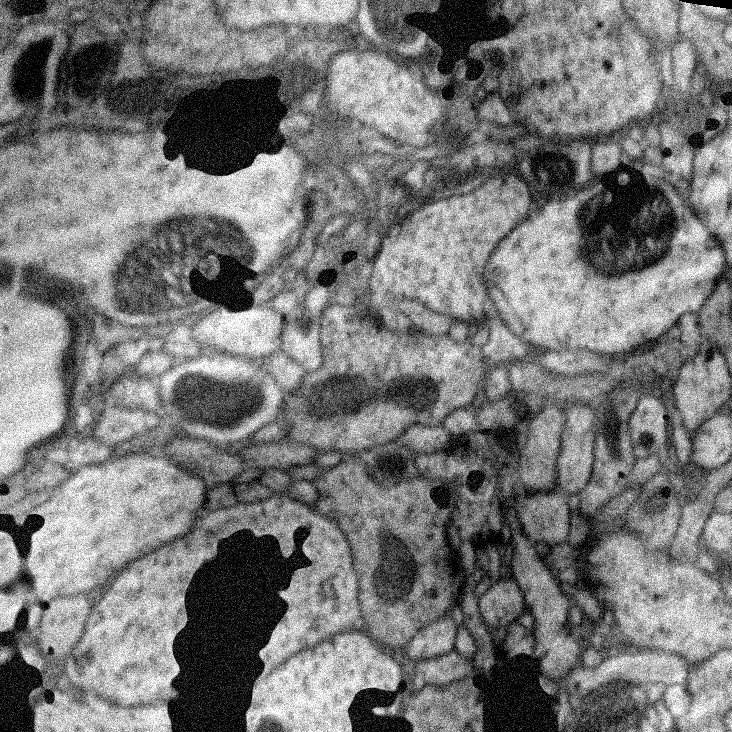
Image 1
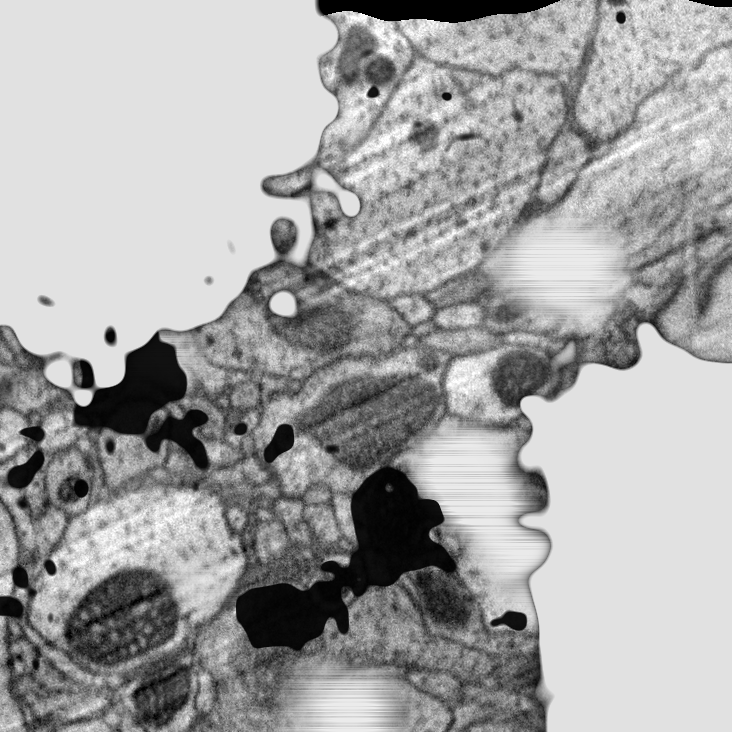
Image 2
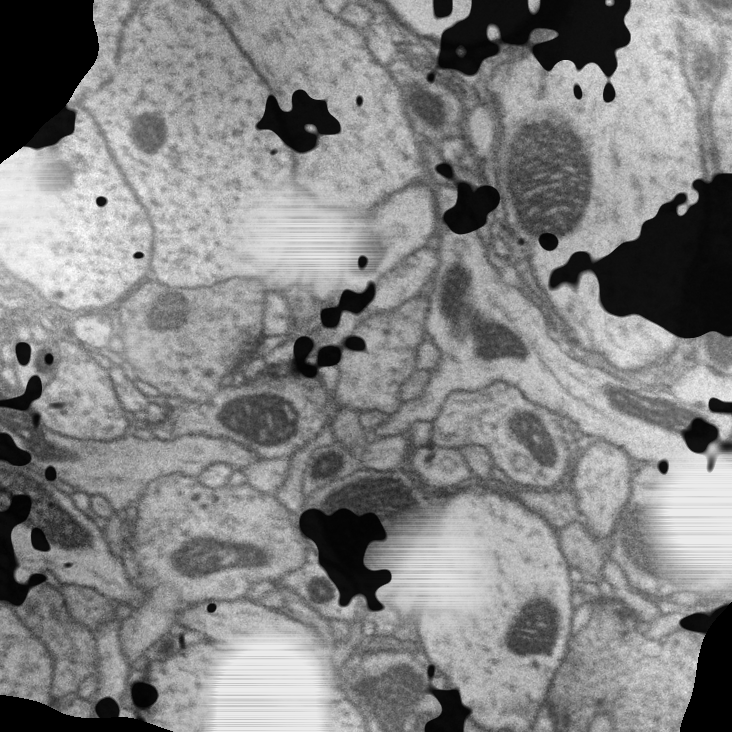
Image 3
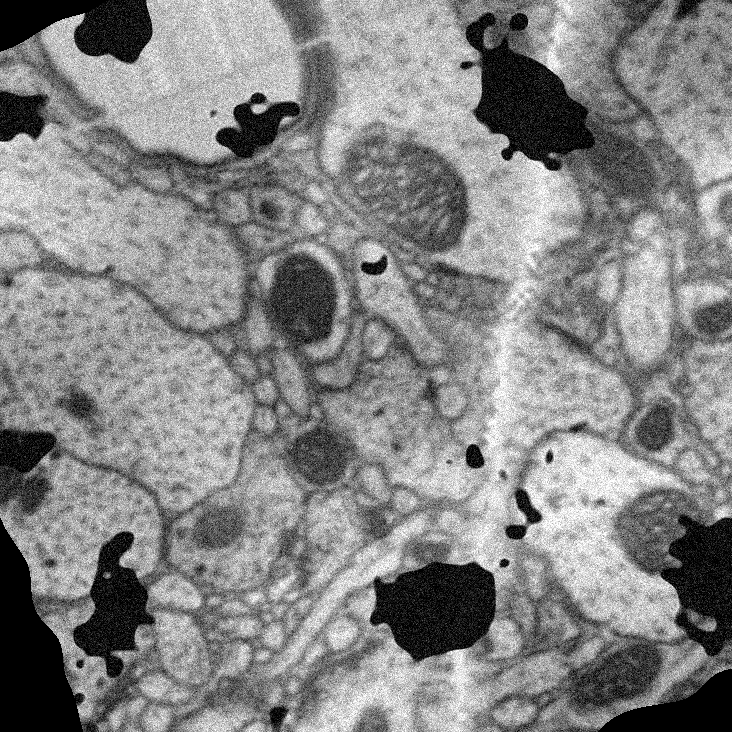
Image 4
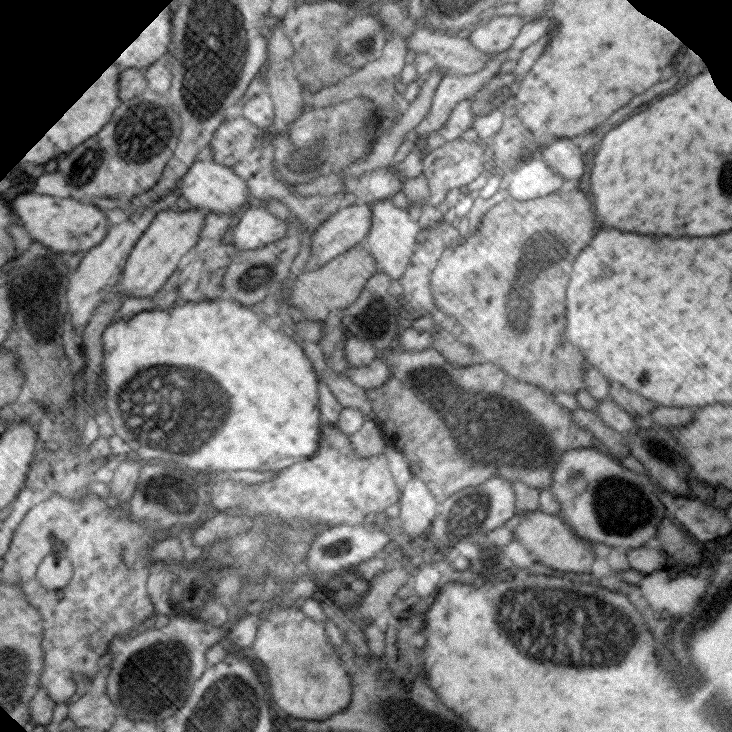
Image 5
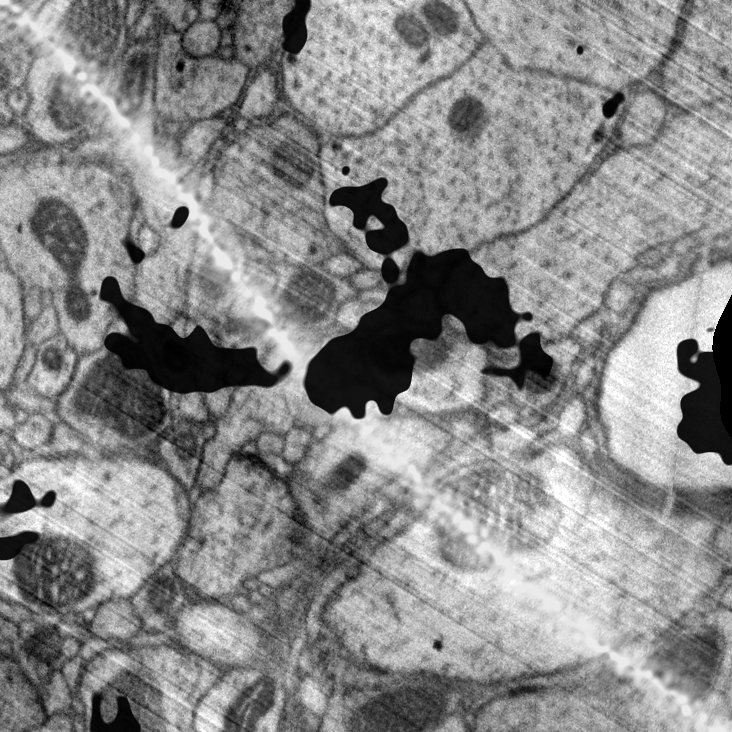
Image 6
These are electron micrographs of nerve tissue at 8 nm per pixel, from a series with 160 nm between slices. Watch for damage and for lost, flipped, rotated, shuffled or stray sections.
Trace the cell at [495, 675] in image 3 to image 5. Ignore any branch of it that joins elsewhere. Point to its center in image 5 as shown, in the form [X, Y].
[265, 417]

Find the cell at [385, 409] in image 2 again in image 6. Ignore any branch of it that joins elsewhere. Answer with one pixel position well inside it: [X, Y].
[268, 402]

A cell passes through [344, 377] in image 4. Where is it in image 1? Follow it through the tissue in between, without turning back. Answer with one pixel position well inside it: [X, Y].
[288, 374]

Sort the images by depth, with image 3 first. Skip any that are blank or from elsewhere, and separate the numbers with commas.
3, 6, 4, 1, 5, 2

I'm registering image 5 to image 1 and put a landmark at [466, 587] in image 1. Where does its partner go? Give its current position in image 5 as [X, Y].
[490, 200]

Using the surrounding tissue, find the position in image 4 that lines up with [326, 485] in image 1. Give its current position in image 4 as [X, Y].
[273, 418]

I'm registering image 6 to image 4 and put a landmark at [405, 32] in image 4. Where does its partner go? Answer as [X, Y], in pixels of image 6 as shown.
[636, 576]

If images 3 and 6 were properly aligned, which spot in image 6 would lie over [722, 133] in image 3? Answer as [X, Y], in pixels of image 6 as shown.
[555, 701]

